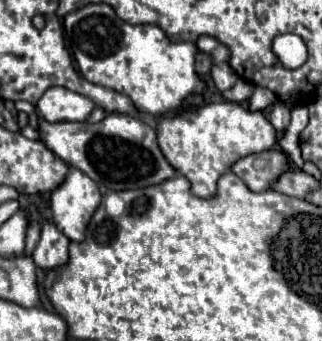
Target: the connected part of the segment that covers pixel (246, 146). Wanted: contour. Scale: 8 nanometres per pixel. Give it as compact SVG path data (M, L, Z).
M238 102L204 104L172 118L160 118L156 136L168 164L188 178L190 192L198 198L214 196L218 178L228 172L238 158L264 152L276 142L276 130L264 114L246 110Z

